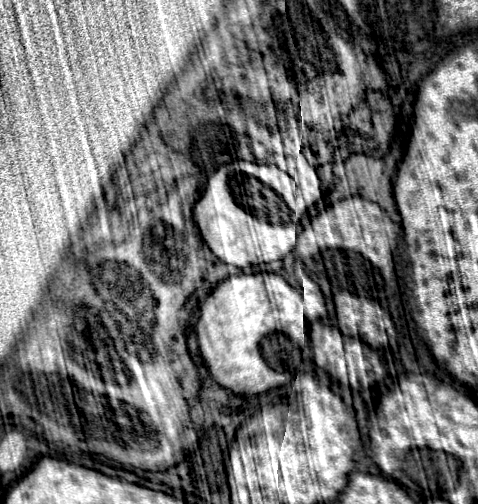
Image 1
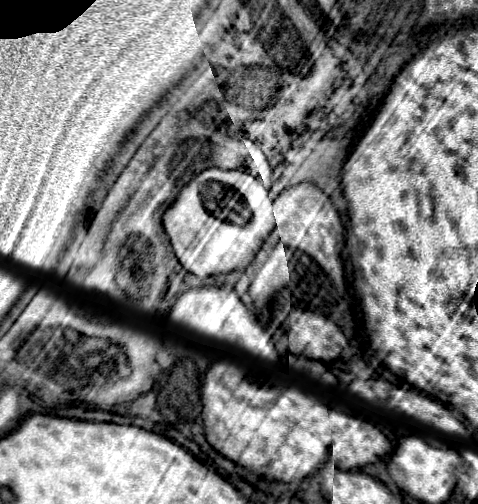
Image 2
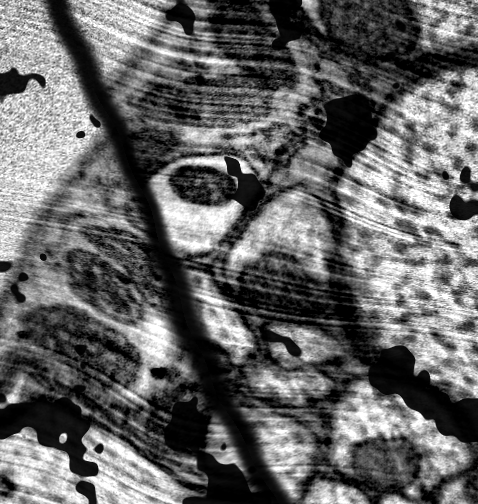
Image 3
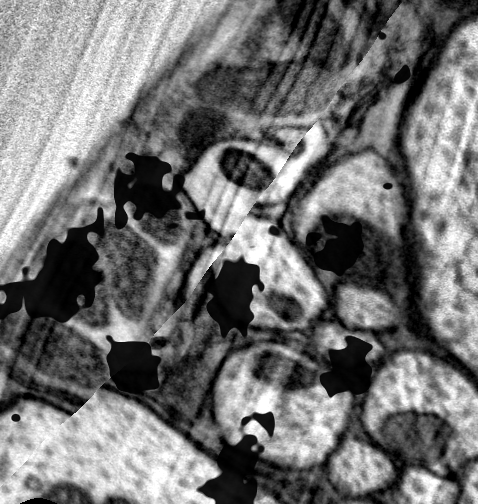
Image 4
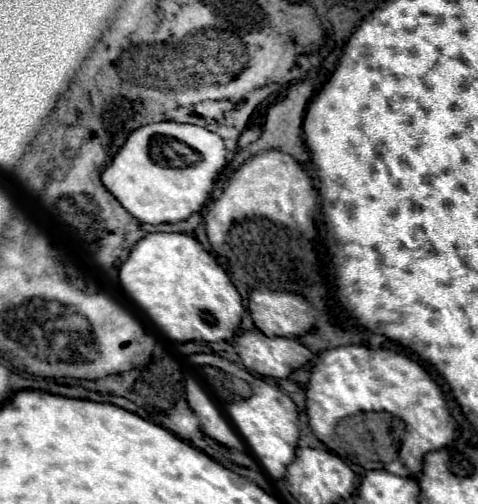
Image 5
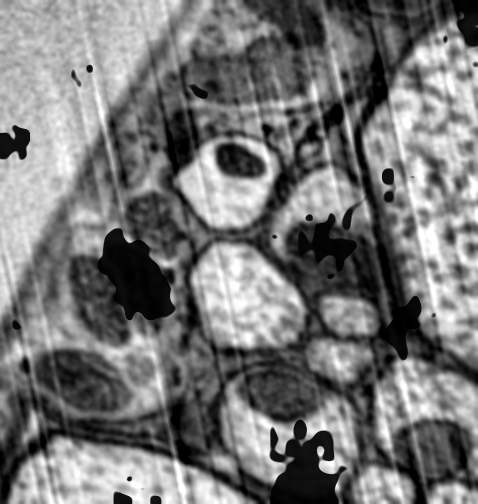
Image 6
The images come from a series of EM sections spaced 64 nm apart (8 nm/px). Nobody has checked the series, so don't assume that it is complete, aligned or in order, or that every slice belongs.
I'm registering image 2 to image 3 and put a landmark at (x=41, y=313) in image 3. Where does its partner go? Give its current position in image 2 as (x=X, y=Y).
(x=34, y=336)

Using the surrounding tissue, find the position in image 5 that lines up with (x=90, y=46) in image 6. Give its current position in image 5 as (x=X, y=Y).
(x=37, y=24)

